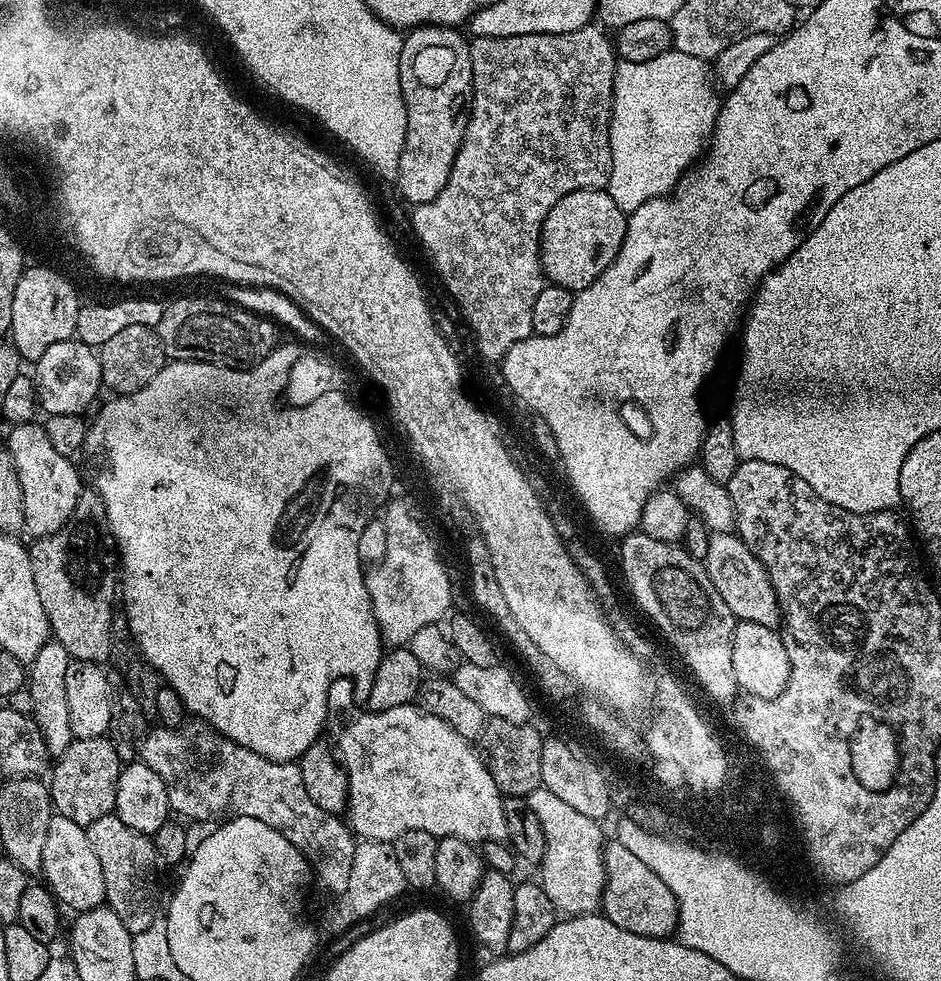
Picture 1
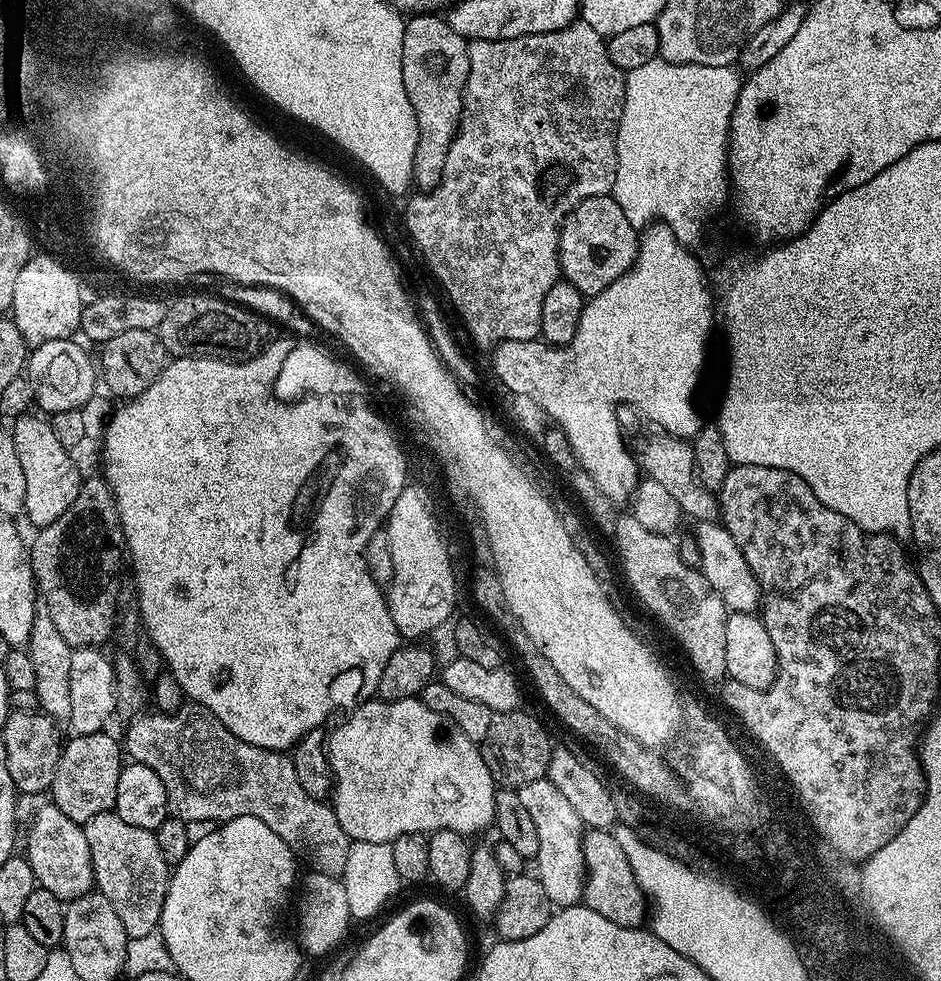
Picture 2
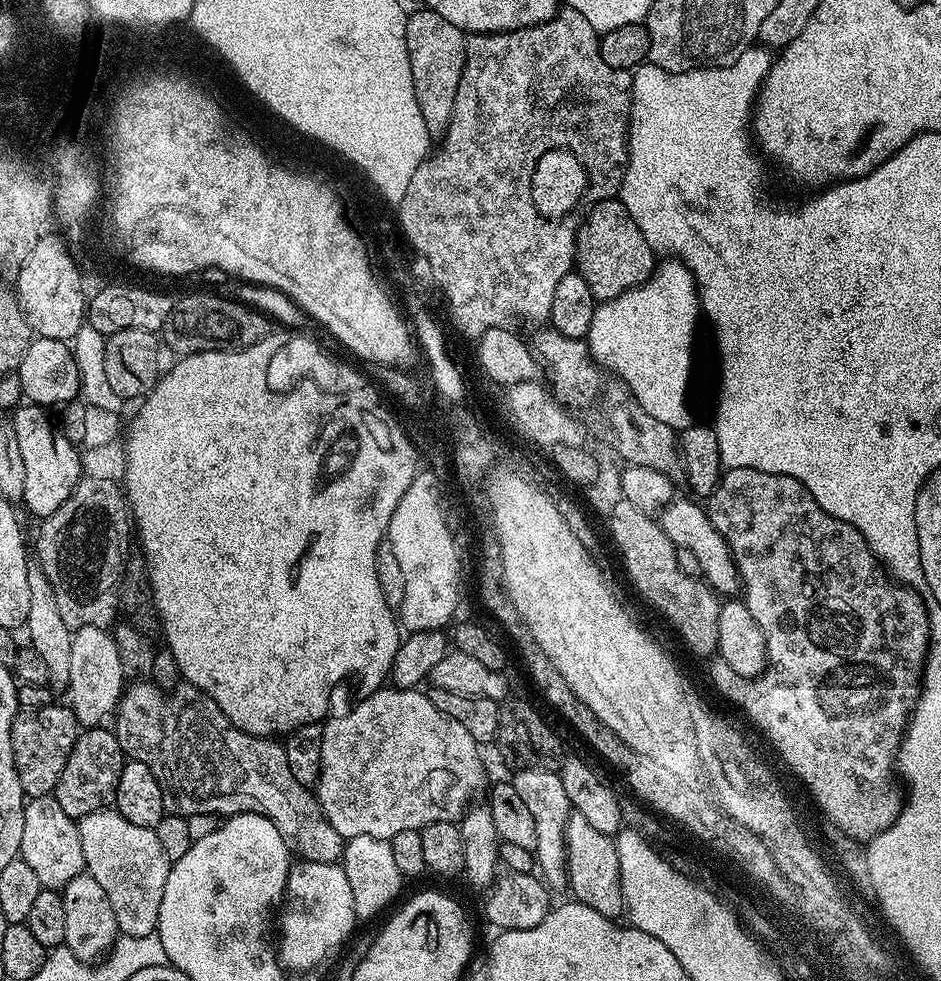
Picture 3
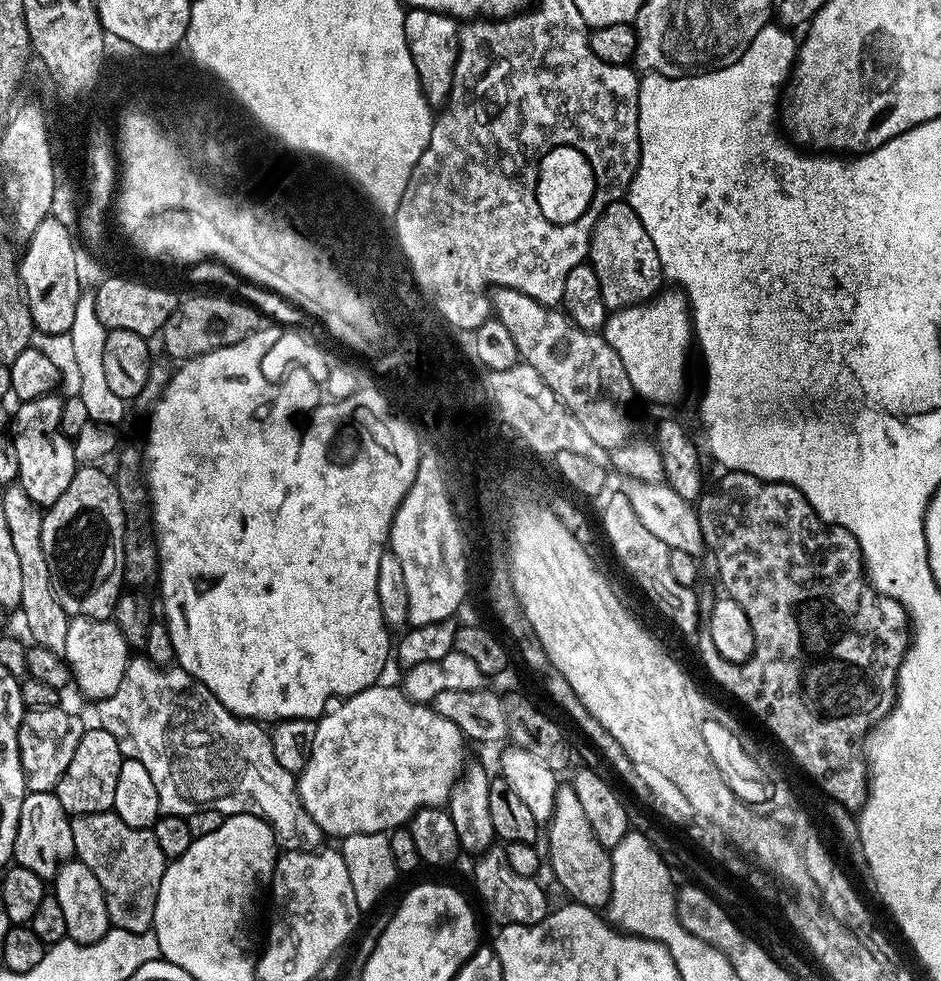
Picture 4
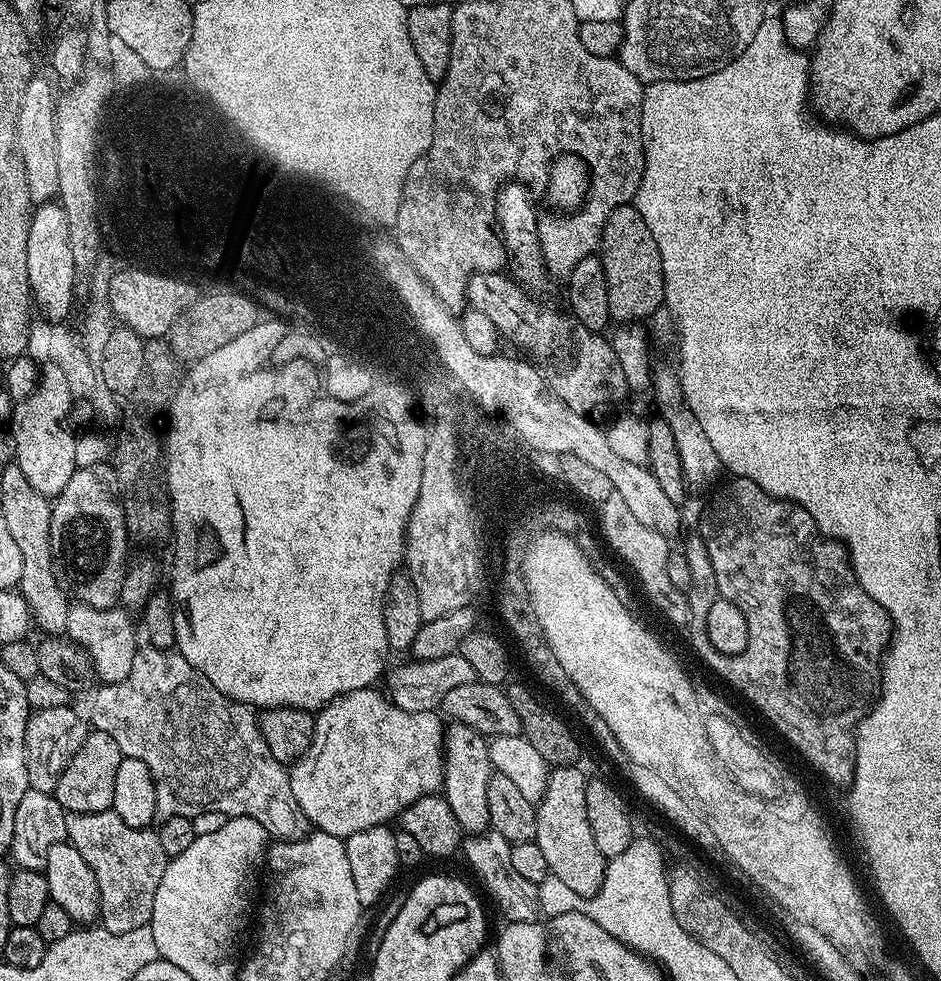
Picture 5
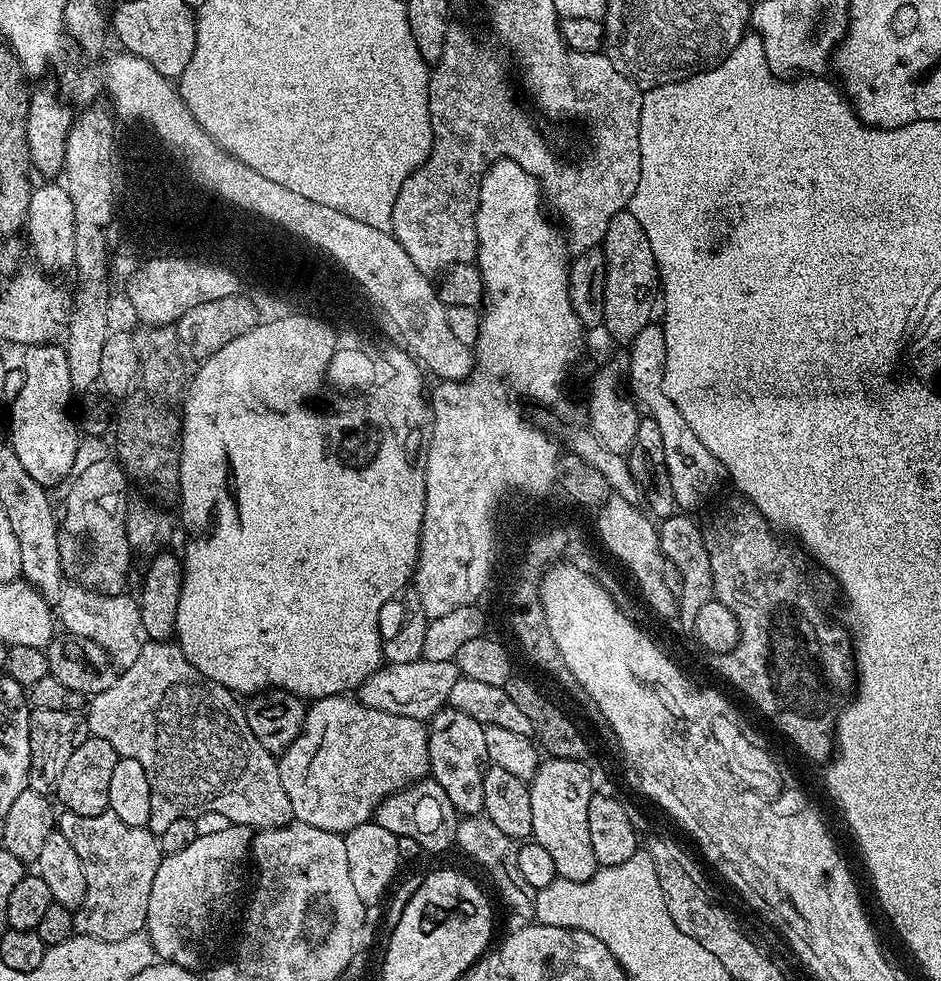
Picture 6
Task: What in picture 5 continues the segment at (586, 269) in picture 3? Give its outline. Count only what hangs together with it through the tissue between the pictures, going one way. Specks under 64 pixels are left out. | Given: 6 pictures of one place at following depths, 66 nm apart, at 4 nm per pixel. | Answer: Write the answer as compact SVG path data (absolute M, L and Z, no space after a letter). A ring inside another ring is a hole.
M635 203L618 206L610 218L606 218L598 255L606 274L606 290L613 321L644 322L640 320L661 311L664 303L662 254L658 254L654 234L650 234L646 222L642 222L642 214L638 214Z

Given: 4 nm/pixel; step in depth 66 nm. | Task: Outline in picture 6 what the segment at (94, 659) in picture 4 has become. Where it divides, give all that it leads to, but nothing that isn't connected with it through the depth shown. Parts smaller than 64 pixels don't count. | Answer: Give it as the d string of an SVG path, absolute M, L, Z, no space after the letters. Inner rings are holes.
M68 582L60 590L60 597L55 603L54 612L64 632L90 638L90 642L98 642L98 646L106 650L112 663L120 670L128 668L130 662L137 660L146 642L139 603L133 597L131 600L128 594L102 596L98 592L88 591L81 584Z

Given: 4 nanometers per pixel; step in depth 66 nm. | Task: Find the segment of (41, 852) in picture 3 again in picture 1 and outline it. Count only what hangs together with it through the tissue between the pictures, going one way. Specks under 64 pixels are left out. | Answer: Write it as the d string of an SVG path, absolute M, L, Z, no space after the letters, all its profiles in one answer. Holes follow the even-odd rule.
M59 814L53 815L50 826L46 830L46 847L42 850L40 868L42 873L44 872L43 881L51 888L53 895L58 897L59 903L65 909L73 908L73 913L79 914L91 908L101 907L105 903L106 878L102 878L102 866L98 863L98 854L94 854L94 846L90 846L85 825L70 822L70 818Z

